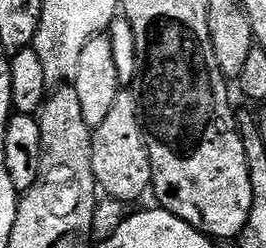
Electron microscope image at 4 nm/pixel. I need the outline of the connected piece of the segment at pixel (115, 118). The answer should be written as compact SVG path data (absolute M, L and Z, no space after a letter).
M120 89L117 100L113 100L113 108L101 120L101 124L94 127L91 136L91 167L95 177L96 187L103 190L111 198L116 198L119 202L135 202L143 193L151 190L151 165L149 164L149 152L143 139L143 130L139 126L139 109L135 103L136 95L131 94L130 89Z

